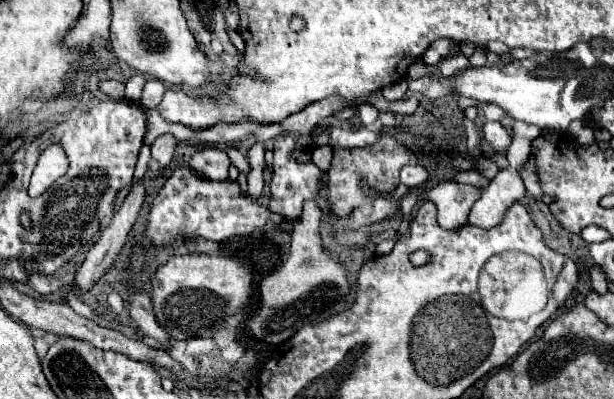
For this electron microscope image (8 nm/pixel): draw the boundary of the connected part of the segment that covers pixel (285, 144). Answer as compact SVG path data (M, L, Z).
M279 135L275 139L275 145L273 145L275 161L273 161L273 181L271 181L269 211L281 213L283 217L297 221L297 219L301 219L305 199L311 199L311 201L315 201L319 205L319 209L323 213L323 223L327 223L327 225L335 223L339 217L331 209L329 191L327 191L327 171L319 169L311 159L309 161L299 161L295 157L295 151L297 151L297 137Z

